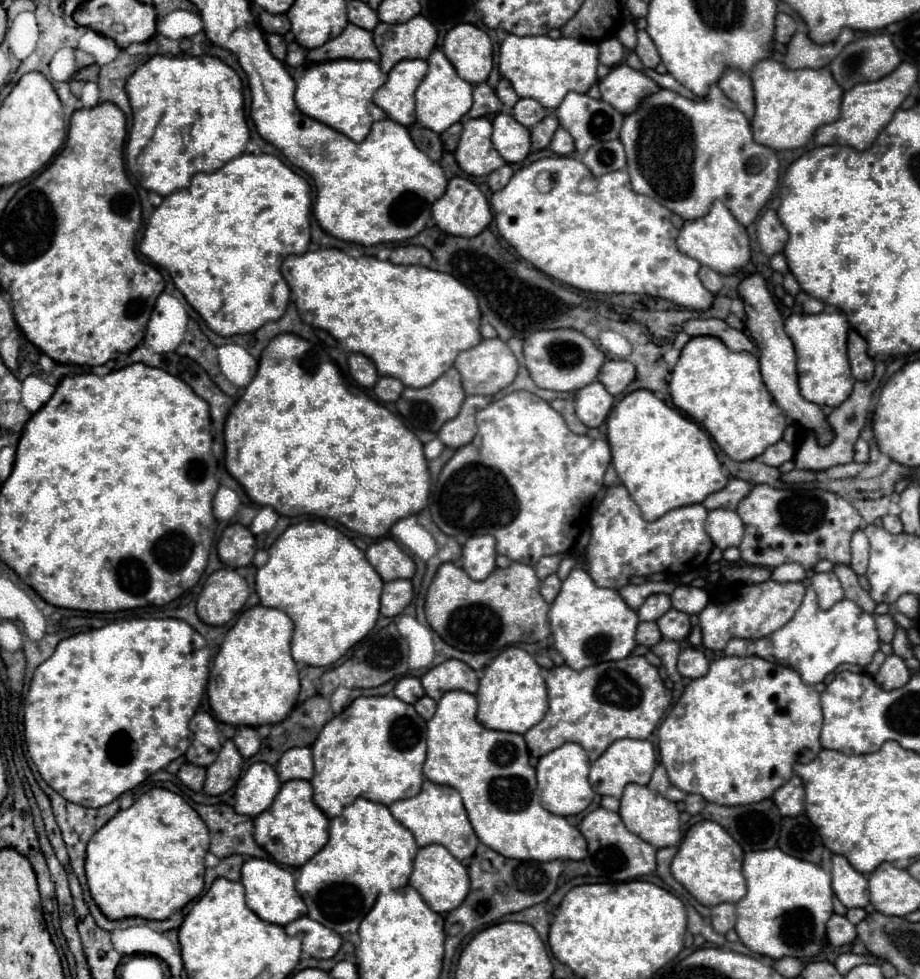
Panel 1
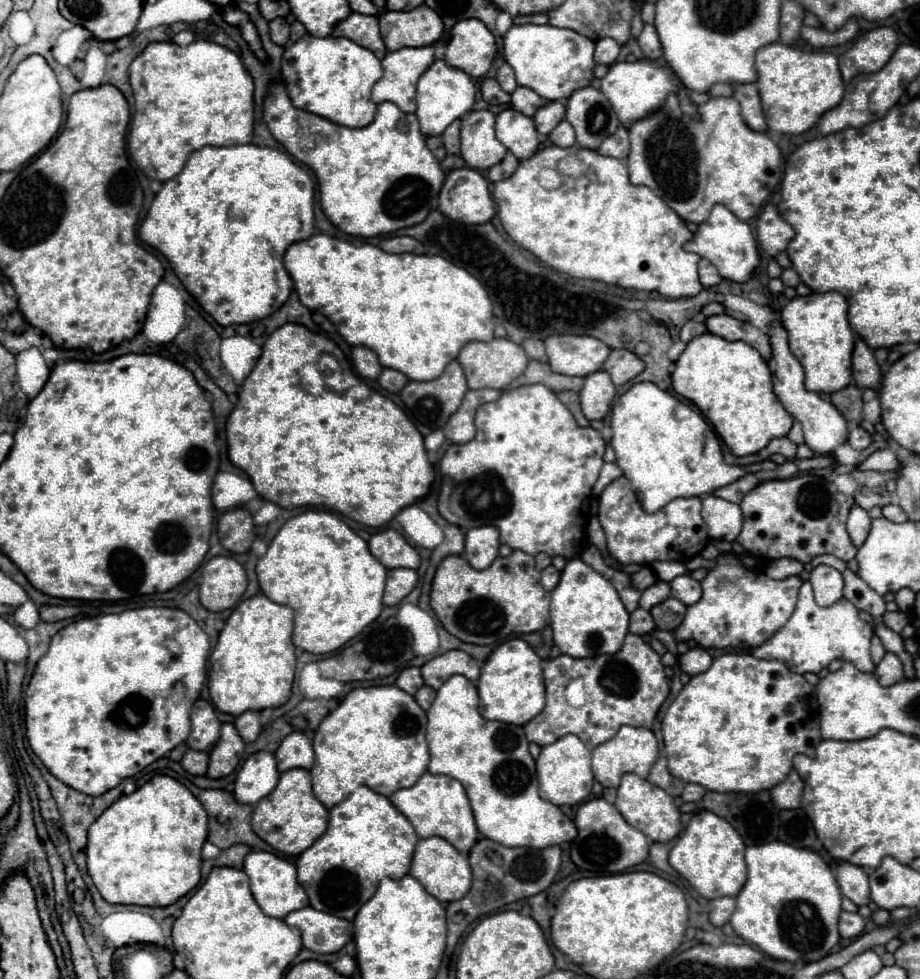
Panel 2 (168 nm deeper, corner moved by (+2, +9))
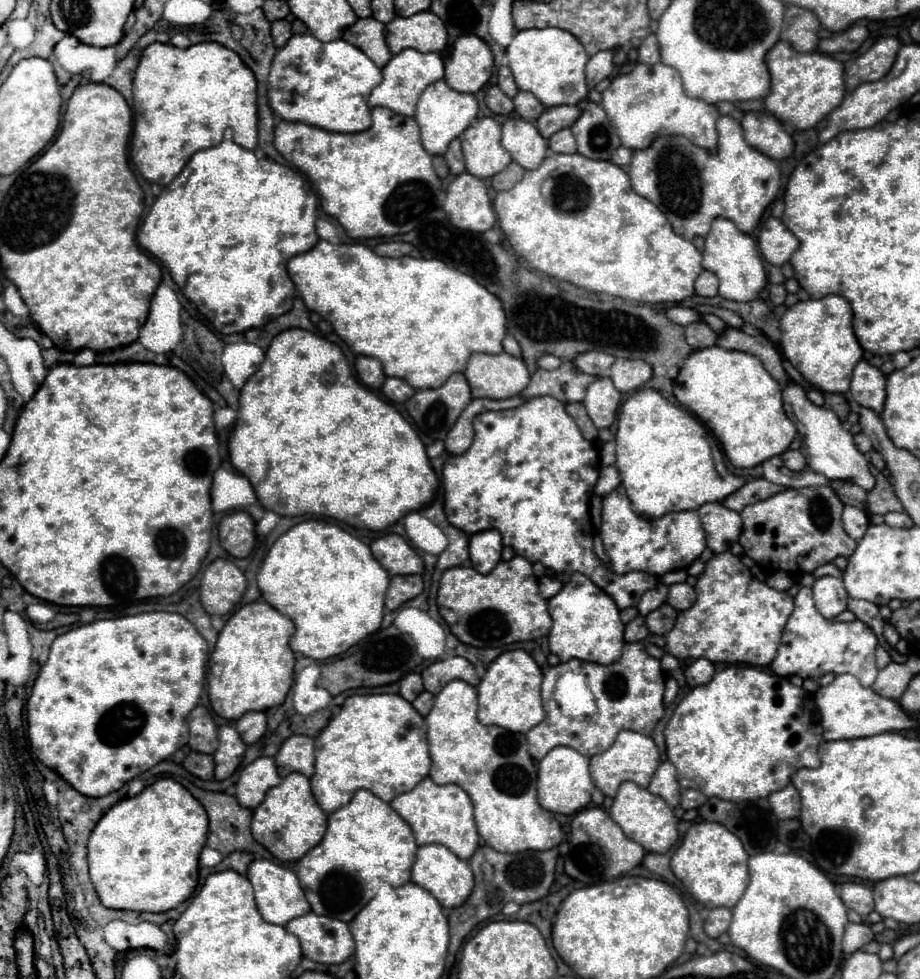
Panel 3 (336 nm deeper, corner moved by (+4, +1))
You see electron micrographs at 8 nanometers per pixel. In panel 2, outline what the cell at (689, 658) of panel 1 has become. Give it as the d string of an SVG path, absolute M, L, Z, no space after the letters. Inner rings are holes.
M690 648L686 654L680 656L680 668L690 676L708 670L710 664L712 664L712 656L704 648Z

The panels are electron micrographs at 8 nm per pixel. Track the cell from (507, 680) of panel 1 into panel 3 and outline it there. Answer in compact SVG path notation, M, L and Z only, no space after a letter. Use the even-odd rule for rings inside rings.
M508 650L500 654L478 686L478 720L484 726L502 726L510 732L526 734L536 724L544 720L544 708L540 698L540 684L542 684L542 670L534 662L534 658L524 650Z

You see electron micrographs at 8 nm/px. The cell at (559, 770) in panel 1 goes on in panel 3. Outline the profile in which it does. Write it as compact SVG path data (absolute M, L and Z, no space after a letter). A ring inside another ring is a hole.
M568 746L548 752L538 764L538 802L552 814L574 814L590 804L594 784L588 772L588 758Z

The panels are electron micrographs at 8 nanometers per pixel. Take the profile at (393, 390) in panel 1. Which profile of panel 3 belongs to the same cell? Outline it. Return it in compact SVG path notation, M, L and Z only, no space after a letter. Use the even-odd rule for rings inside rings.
M386 378L384 386L382 386L382 392L384 392L384 396L386 396L388 400L402 404L402 402L406 402L416 390L414 390L406 380L400 380L400 378Z

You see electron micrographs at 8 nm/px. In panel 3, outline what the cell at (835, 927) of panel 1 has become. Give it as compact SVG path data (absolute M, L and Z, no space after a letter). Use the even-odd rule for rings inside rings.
M848 924L844 932L844 956L850 956L852 952L860 950L868 942L874 940L874 932L868 924Z

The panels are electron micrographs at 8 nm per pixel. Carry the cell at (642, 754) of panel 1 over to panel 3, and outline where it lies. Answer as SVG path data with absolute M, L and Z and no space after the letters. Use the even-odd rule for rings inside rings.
M622 730L616 736L616 742L606 752L590 758L590 776L596 784L596 788L600 788L606 796L614 796L618 786L626 780L632 780L638 786L646 788L652 774L656 772L658 764L660 764L660 752L650 736L644 736L644 734L632 732L632 730Z

